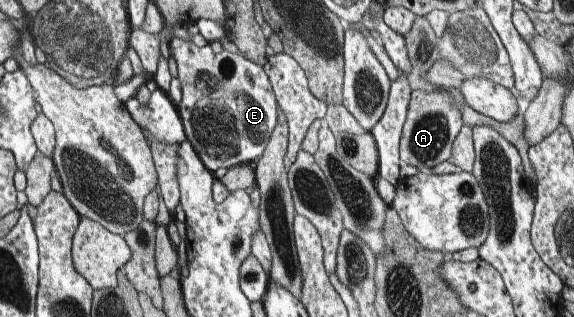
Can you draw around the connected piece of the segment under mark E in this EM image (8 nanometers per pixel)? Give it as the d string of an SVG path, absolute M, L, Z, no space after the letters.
M176 36L170 41L170 53L177 63L181 82L182 100L177 108L186 139L196 148L203 163L213 174L219 167L229 169L239 164L253 165L263 155L278 118L278 103L266 71L260 63L248 60L241 53L223 50L216 54L209 44L198 47L193 41Z

